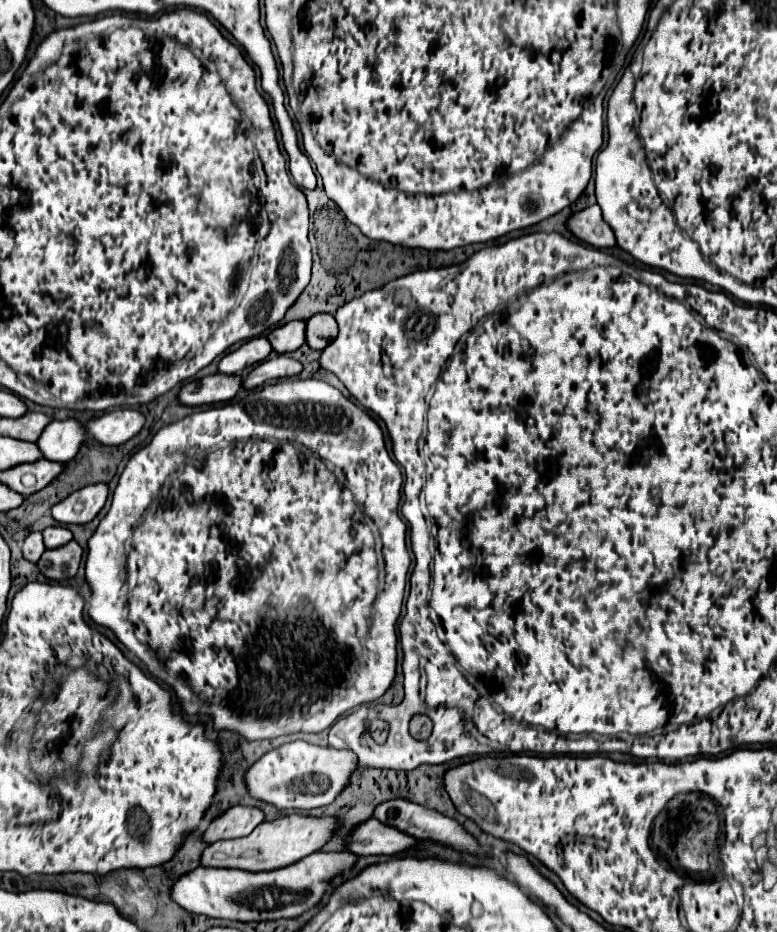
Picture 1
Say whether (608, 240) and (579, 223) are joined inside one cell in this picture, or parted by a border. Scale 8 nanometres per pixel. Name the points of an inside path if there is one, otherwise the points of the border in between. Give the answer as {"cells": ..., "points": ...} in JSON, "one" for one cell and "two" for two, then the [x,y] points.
{"cells":"one","points":[[600,241]]}

